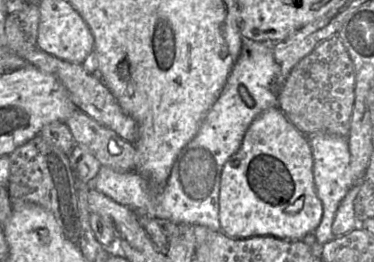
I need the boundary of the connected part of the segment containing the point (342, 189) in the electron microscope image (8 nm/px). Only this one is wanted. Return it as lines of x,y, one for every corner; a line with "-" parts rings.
316,133
308,137
313,154
313,175
317,196
322,202
323,214
318,227
314,230
316,241
321,245
335,239
332,233
332,223
341,201
352,184
352,173
349,170
350,151
347,137
325,133

